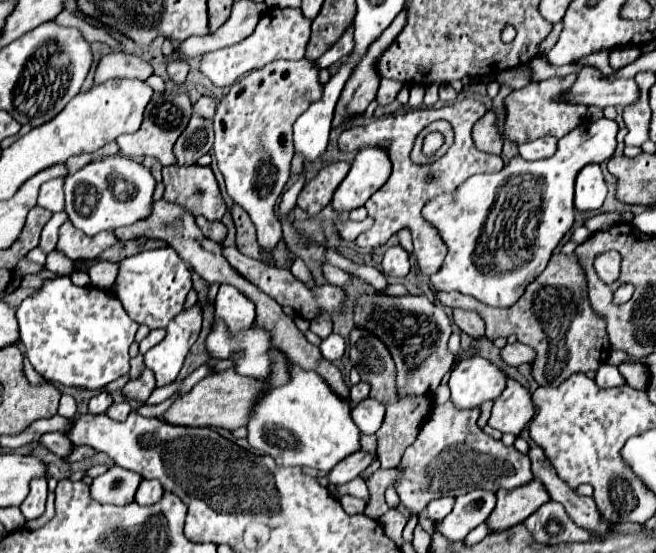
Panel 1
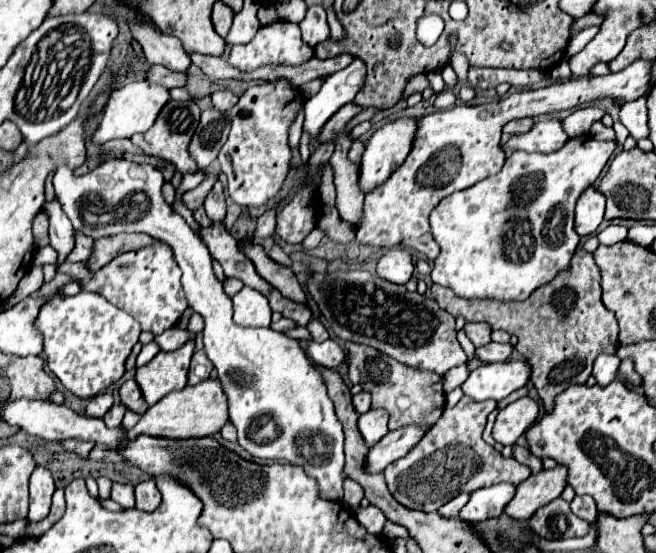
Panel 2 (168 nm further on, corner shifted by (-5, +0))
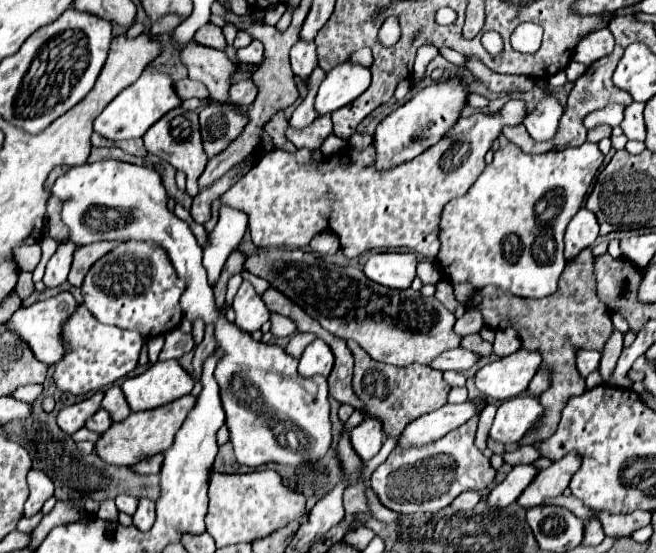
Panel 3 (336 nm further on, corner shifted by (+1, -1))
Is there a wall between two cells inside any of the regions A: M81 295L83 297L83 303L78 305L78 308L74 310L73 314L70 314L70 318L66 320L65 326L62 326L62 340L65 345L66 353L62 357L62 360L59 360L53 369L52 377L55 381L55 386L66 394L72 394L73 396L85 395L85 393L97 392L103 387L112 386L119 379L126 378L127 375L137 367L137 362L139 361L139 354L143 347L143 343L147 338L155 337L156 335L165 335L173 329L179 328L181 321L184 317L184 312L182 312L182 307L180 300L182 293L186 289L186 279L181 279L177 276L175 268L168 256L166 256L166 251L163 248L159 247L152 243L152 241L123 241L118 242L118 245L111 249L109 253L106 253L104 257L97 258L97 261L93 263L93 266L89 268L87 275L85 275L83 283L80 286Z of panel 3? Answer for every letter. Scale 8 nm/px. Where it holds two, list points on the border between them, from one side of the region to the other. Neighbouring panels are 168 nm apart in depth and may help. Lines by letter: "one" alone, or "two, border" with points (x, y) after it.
A: two, border (81, 304), (100, 322), (133, 330), (146, 339)

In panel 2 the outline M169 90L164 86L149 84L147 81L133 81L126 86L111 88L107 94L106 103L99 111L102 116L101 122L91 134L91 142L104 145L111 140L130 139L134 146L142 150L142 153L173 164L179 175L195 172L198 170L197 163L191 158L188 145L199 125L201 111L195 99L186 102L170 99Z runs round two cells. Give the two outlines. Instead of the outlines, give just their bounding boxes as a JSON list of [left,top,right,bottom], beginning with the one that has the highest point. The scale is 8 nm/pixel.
[[91,81,170,145],[131,99,201,175]]

